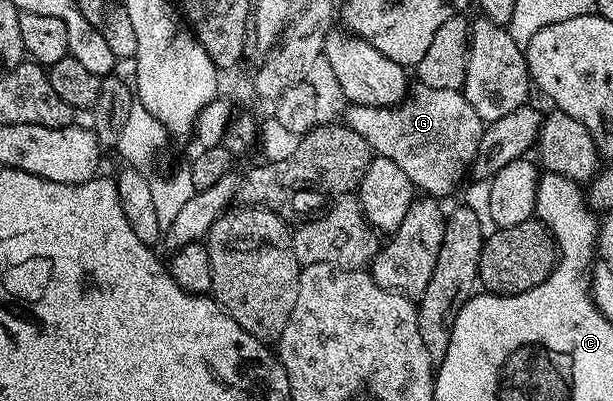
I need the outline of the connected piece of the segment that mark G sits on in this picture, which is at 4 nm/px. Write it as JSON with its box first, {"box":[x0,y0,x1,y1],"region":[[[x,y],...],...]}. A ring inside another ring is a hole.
{"box":[345,86,484,198],"region":[[[414,86],[406,99],[393,108],[350,104],[347,109],[345,124],[368,142],[374,156],[392,158],[392,162],[408,174],[419,193],[443,198],[468,176],[476,146],[480,146],[484,122],[461,90]]]}

